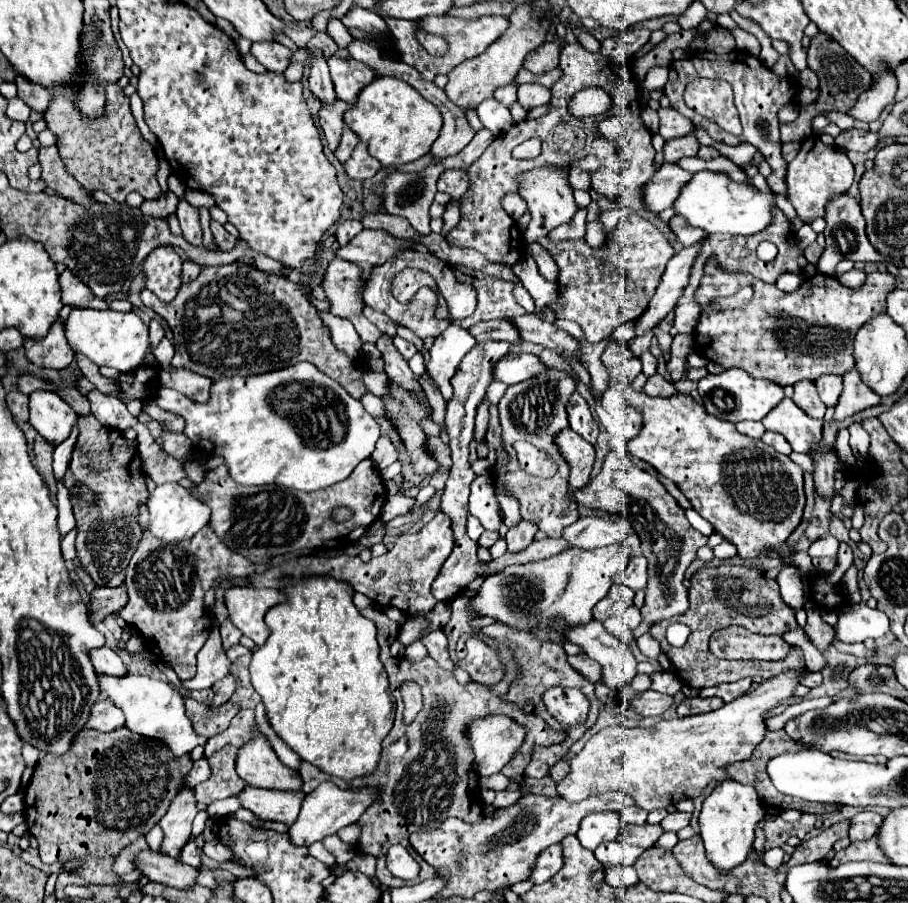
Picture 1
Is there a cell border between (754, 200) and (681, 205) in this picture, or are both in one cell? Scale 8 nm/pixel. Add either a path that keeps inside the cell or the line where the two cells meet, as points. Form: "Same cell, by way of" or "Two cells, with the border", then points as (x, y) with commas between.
Same cell, by way of (710, 205)

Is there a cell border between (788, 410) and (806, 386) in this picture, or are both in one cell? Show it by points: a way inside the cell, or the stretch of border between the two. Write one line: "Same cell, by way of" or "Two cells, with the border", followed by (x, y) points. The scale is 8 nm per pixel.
Two cells, with the border (792, 398), (792, 401), (804, 413), (807, 413), (814, 419), (823, 420)

